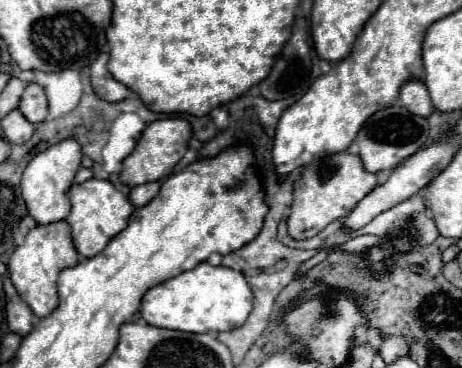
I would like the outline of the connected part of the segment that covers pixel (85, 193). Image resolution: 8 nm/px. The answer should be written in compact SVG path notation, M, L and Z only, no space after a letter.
M95 177L81 185L73 183L69 189L69 199L71 199L71 213L67 223L71 225L73 243L81 257L91 257L103 251L103 247L127 227L129 217L133 213L131 201L121 191L117 191L109 181Z

